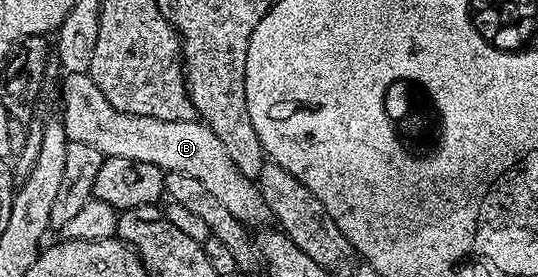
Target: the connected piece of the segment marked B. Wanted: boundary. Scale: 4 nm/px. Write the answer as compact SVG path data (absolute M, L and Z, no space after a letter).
M67 73L60 82L60 102L61 98L63 110L60 120L69 141L89 144L96 149L96 152L100 152L103 158L124 156L124 160L144 160L146 164L156 164L163 172L187 174L192 176L192 180L200 180L200 184L204 184L204 188L208 188L208 192L212 192L212 196L216 196L216 200L220 200L220 204L224 204L224 208L228 208L228 212L232 212L232 216L236 216L241 222L253 224L253 222L271 221L269 206L265 203L257 181L244 176L244 172L240 172L240 168L236 168L236 164L232 160L228 148L220 140L220 136L216 136L216 132L212 132L212 128L208 128L205 122L201 120L193 122L156 120L152 116L136 116L120 112L116 108L112 108L112 104L108 104L104 92L100 92L100 88L96 88L89 73Z

